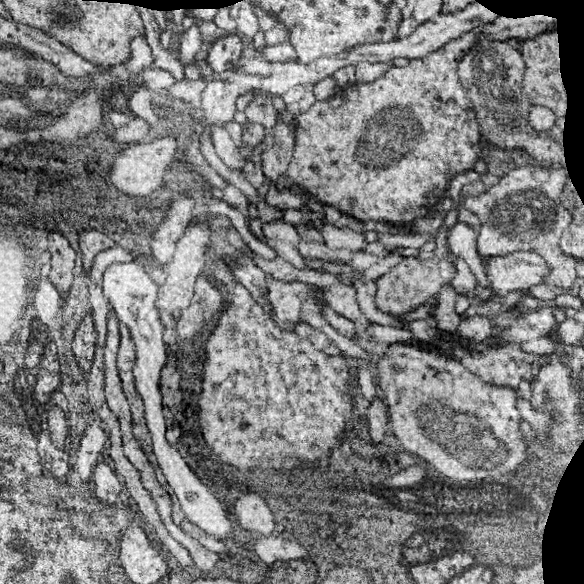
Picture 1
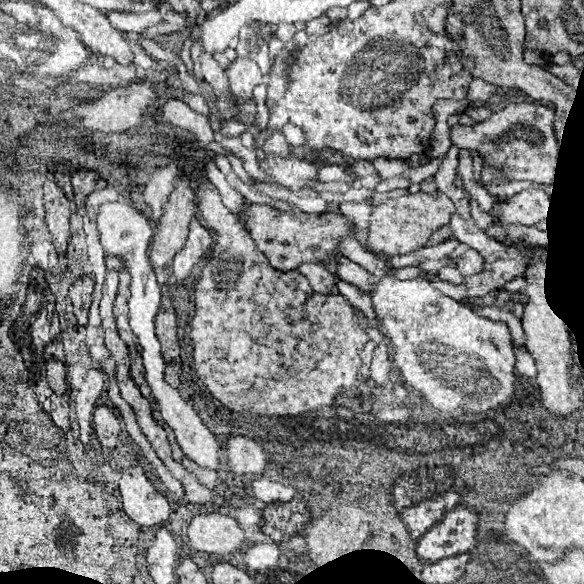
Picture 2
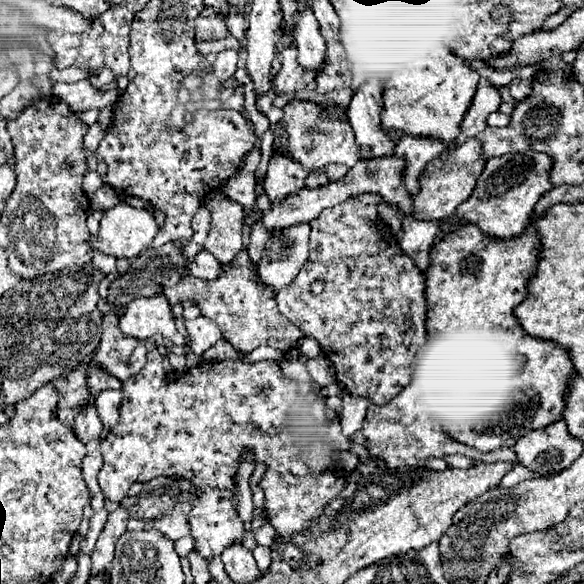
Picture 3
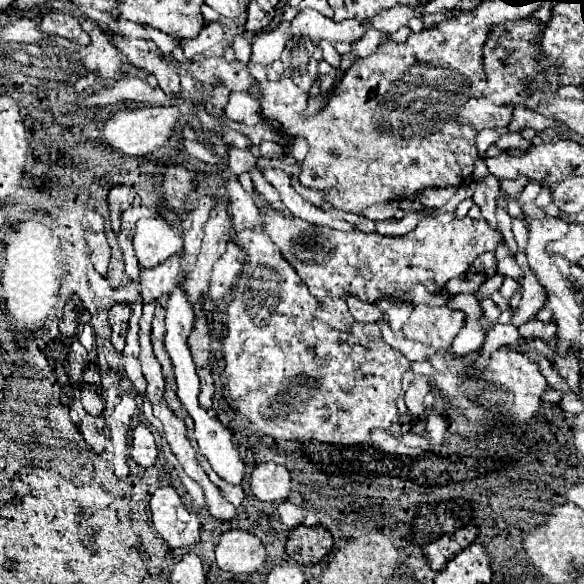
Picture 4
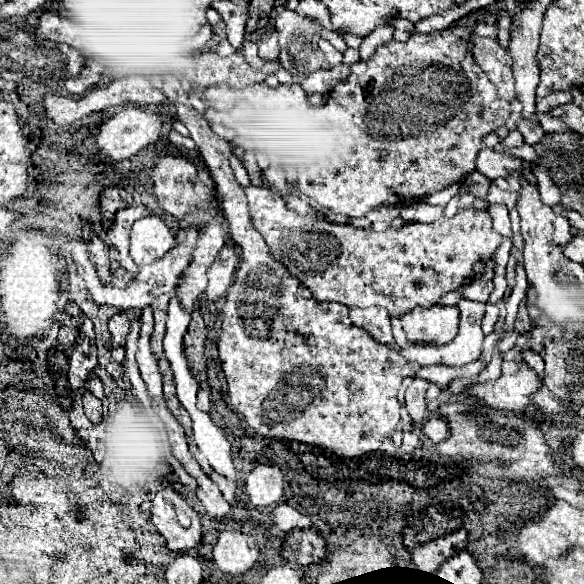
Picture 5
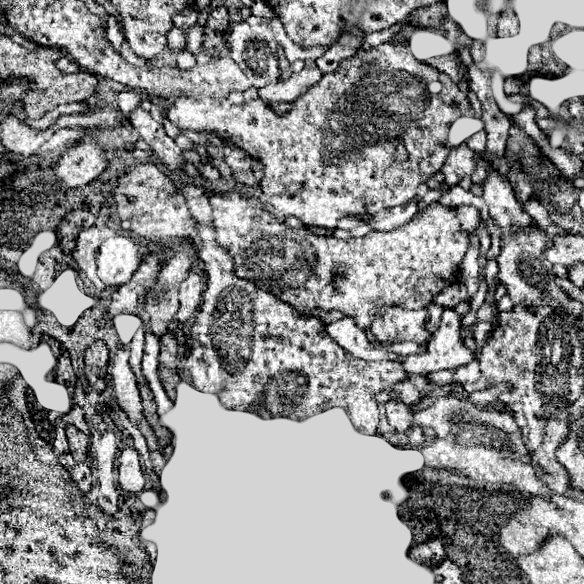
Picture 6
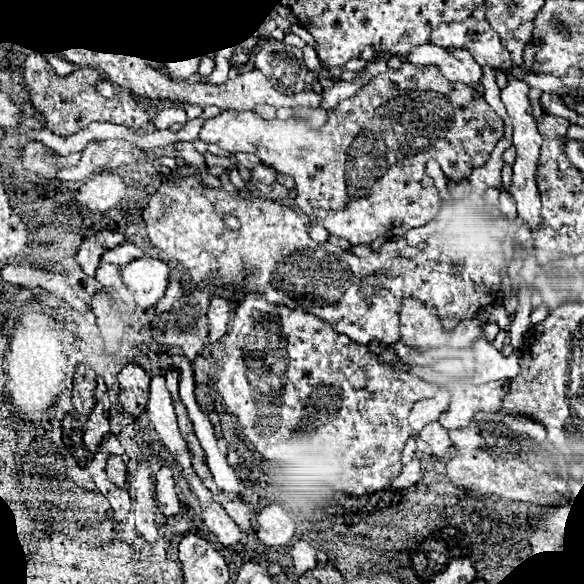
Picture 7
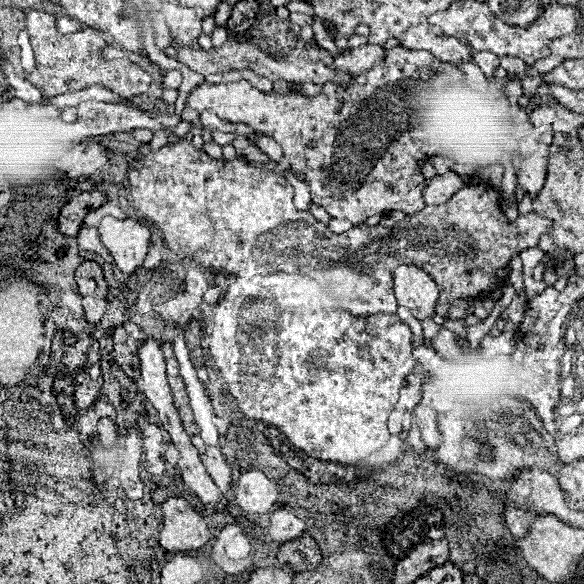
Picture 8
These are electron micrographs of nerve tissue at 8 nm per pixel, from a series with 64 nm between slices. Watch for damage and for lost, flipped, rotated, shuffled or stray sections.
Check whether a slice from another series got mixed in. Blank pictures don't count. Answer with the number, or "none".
3

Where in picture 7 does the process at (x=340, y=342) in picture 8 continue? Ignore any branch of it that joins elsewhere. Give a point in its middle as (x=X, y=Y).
(x=306, y=396)

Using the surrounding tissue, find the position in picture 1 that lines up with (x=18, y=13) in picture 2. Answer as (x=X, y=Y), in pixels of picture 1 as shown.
(x=24, y=72)

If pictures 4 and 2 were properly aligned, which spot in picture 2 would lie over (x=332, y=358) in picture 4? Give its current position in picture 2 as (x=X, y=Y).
(x=296, y=334)

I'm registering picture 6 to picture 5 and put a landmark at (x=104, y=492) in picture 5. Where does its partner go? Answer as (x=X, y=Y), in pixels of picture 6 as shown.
(x=90, y=515)

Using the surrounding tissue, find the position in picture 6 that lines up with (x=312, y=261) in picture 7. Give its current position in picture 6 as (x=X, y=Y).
(x=278, y=244)

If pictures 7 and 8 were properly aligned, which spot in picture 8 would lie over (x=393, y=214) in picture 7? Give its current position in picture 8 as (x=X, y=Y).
(x=384, y=194)

